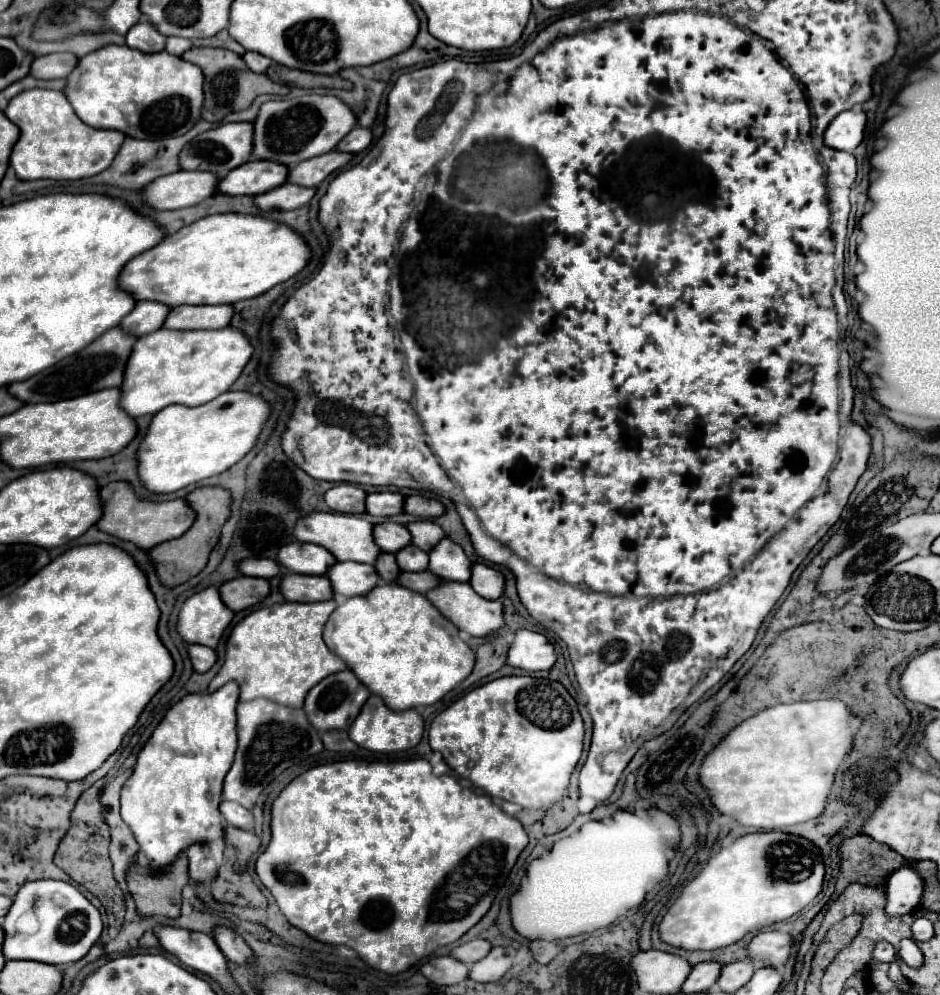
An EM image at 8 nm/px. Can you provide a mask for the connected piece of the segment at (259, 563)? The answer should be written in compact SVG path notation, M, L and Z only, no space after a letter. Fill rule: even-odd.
M248 558L246 562L242 562L242 574L258 576L258 578L282 576L280 564L276 560L268 560L268 558Z

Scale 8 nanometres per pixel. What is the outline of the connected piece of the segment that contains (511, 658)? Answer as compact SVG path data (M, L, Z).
M518 630L508 650L508 664L528 672L550 670L556 662L554 646L544 634L532 630Z

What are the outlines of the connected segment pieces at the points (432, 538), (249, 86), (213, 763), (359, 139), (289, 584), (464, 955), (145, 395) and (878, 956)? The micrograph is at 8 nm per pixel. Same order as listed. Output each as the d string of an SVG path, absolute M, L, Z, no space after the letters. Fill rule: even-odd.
M430 520L412 522L412 524L408 524L408 530L412 534L412 544L416 542L416 546L424 552L430 552L430 548L434 548L446 536L444 530Z
M192 48L182 54L186 62L192 62L202 68L204 72L204 106L202 106L202 118L208 122L218 122L230 112L244 110L252 104L252 100L260 94L276 94L276 96L286 96L288 86L272 82L266 74L254 74L248 70L248 66L242 62L242 58L224 48Z
M228 682L214 694L190 694L174 704L158 724L146 746L138 754L132 776L120 792L122 820L130 826L140 852L148 858L150 870L158 874L192 844L210 844L224 840L224 824L220 814L222 784L236 754L236 704L238 684Z
M356 126L356 128L354 128L354 130L352 130L352 132L338 144L336 150L358 154L358 152L366 150L370 144L372 144L372 130L370 130L370 128Z
M288 572L282 578L282 594L290 602L326 602L334 600L334 588L326 576L302 576Z
M472 940L472 942L466 942L458 948L454 948L452 956L458 956L466 964L474 964L474 962L486 958L486 954L490 950L492 950L492 944L488 940Z
M232 326L218 330L166 330L160 328L152 334L140 336L134 344L130 362L126 366L126 378L122 384L122 408L138 418L144 414L156 414L170 404L200 406L238 380L242 370L252 358L250 338Z
M876 942L872 950L872 960L874 962L892 962L894 960L894 948L890 942Z

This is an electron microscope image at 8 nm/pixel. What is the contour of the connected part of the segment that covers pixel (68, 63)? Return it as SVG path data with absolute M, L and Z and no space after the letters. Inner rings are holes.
M46 54L46 56L38 56L38 58L34 58L34 62L30 66L30 76L38 78L38 80L66 78L74 70L76 62L78 62L78 58L74 54Z

